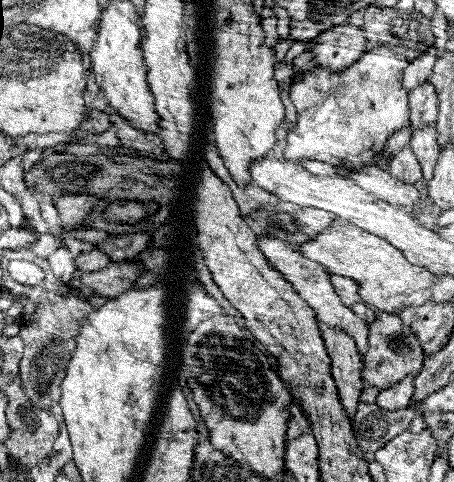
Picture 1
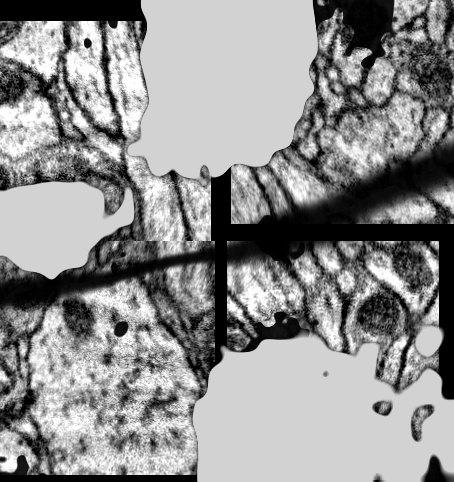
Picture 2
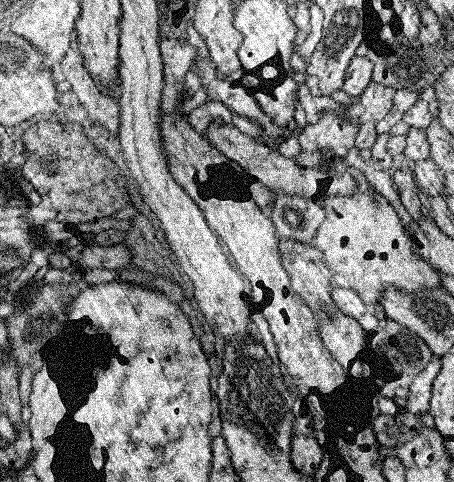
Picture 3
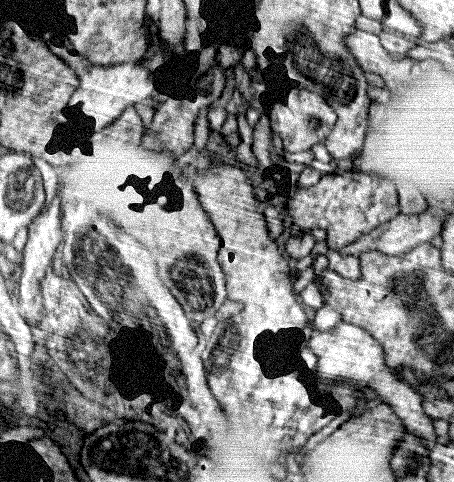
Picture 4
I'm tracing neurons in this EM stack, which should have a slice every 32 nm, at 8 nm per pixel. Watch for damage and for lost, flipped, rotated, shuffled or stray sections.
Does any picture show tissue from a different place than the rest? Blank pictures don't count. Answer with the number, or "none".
4

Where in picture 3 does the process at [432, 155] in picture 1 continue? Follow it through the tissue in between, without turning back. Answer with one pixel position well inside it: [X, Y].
[417, 148]

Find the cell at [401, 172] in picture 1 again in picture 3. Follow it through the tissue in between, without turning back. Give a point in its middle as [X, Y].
[397, 144]

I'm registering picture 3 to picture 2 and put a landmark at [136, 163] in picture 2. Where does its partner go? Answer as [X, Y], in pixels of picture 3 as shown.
[132, 142]

